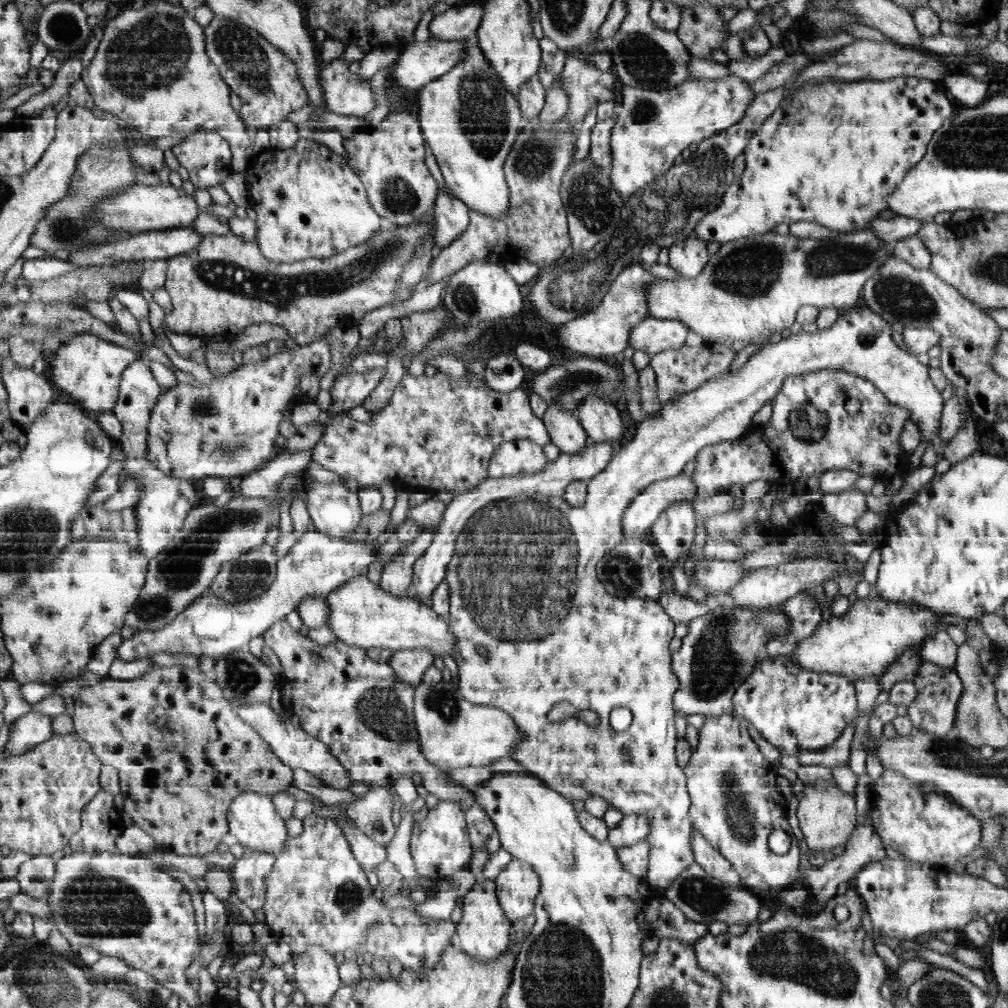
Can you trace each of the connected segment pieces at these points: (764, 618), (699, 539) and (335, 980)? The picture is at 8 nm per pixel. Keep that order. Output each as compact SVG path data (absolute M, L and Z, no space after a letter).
M725 606L717 610L709 610L709 614L699 616L691 620L687 636L681 640L681 646L677 652L671 654L671 668L675 678L679 680L679 688L673 696L673 706L677 706L677 712L685 716L721 716L725 712L733 710L733 694L735 690L745 682L745 678L751 674L755 664L763 660L765 654L765 642L769 638L765 636L765 630L777 630L781 636L787 632L787 616L783 616L777 610L745 610L745 608L735 608L735 606Z
M725 492L725 494L713 494L713 496L707 496L703 500L695 498L691 502L693 506L693 550L699 550L705 546L705 540L709 538L707 536L707 530L705 530L705 522L711 518L711 516L717 516L717 514L725 514L731 506L733 506L733 498Z
M311 944L307 952L295 954L293 968L293 986L305 994L307 1006L331 1004L345 984L341 978L341 964L337 964L333 952L323 944Z

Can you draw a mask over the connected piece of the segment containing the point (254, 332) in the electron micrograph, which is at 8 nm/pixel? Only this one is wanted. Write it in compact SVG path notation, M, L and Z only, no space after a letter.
M253 324L249 328L245 328L235 342L231 342L231 350L227 354L217 354L213 350L209 350L209 362L211 362L211 374L217 376L217 378L227 378L231 374L237 372L237 364L233 360L233 352L243 352L243 350L251 350L255 346L261 346L261 344L269 344L271 340L277 340L277 342L287 342L291 336L287 330L283 330L279 324L277 326L271 326L271 324Z

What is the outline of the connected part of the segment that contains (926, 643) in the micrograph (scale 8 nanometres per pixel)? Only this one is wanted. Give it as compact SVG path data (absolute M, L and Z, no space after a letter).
M941 628L939 632L935 632L933 636L929 638L923 638L923 642L919 644L921 648L921 660L927 660L931 664L937 664L937 666L945 666L945 668L955 668L955 662L957 662L957 648L947 632Z

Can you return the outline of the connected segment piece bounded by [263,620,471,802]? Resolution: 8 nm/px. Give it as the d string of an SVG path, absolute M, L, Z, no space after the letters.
M279 620L263 636L283 666L287 712L301 720L303 730L331 748L331 754L339 758L343 768L349 768L355 782L393 788L399 778L421 774L425 790L441 802L471 800L471 790L459 788L453 778L423 758L415 714L417 686L405 682L389 662L371 660L367 648L341 642L317 644L317 640L289 628L287 620Z

